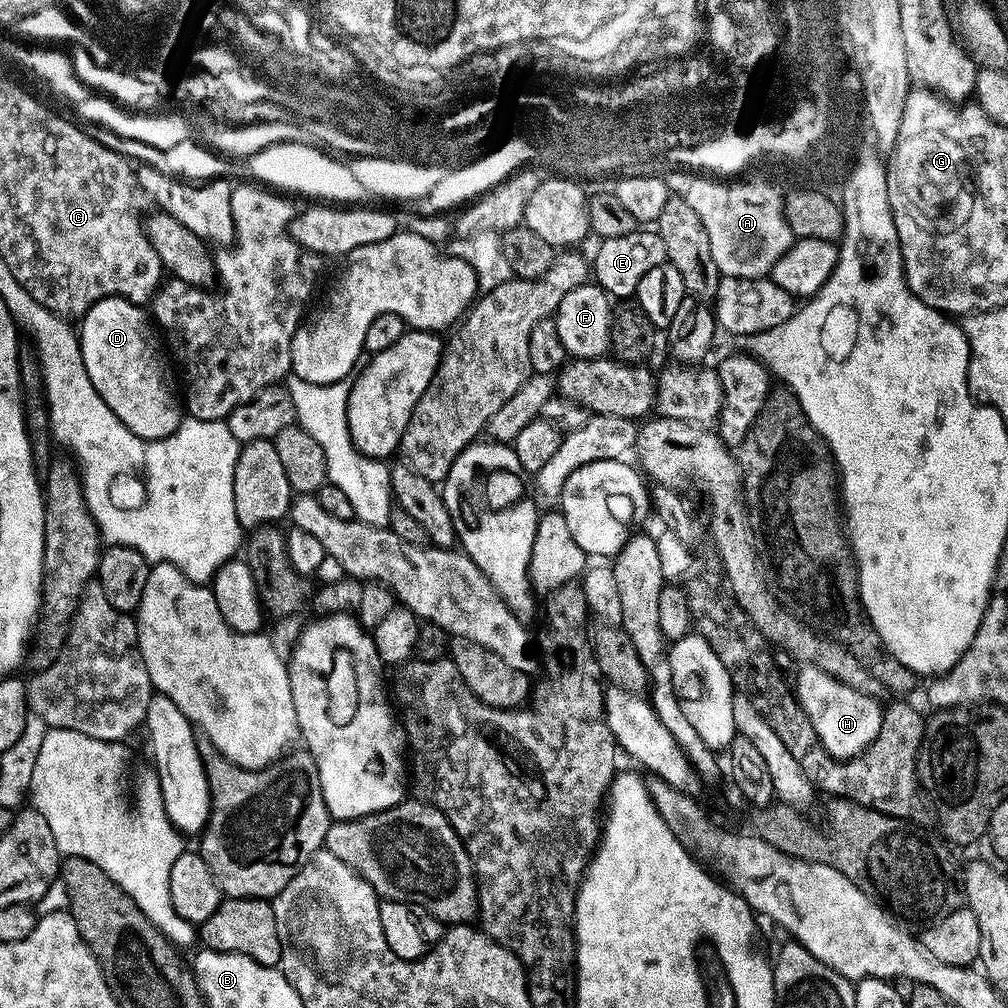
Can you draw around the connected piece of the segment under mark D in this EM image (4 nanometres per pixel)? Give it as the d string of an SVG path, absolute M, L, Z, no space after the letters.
M107 296L84 313L78 324L78 335L82 362L86 362L86 374L90 374L94 390L102 394L102 402L106 402L106 406L118 414L118 418L131 432L143 440L161 440L178 430L182 419L182 396L178 391L177 377L172 377L174 364L149 313L141 305L131 304L121 296Z

